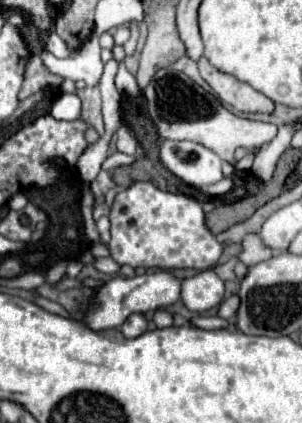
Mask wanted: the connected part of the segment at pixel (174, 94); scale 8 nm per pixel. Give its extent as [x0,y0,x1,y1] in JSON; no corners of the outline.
[143,68,277,160]

